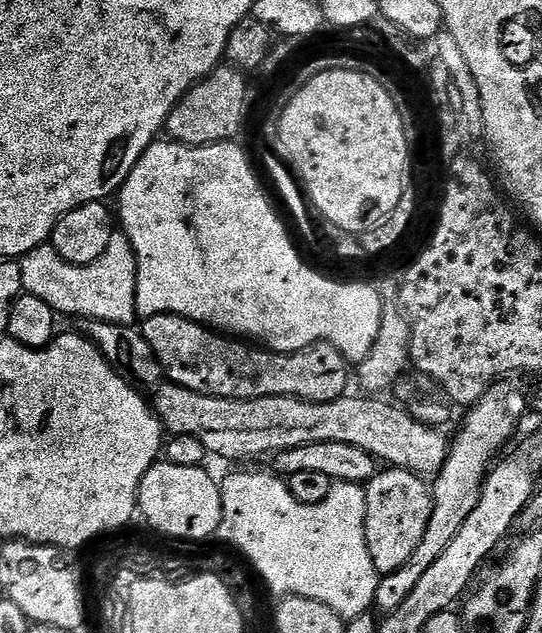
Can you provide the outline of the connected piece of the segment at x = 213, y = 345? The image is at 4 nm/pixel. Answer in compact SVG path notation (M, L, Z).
M157 313L141 322L140 332L148 339L148 347L162 365L162 372L173 384L188 391L196 391L209 397L224 399L260 399L261 397L299 397L301 401L328 403L340 399L347 392L346 384L352 381L351 366L336 351L336 347L319 343L309 345L295 353L275 353L262 347L251 347L245 340L223 335L205 325L197 325L183 317L171 313Z

